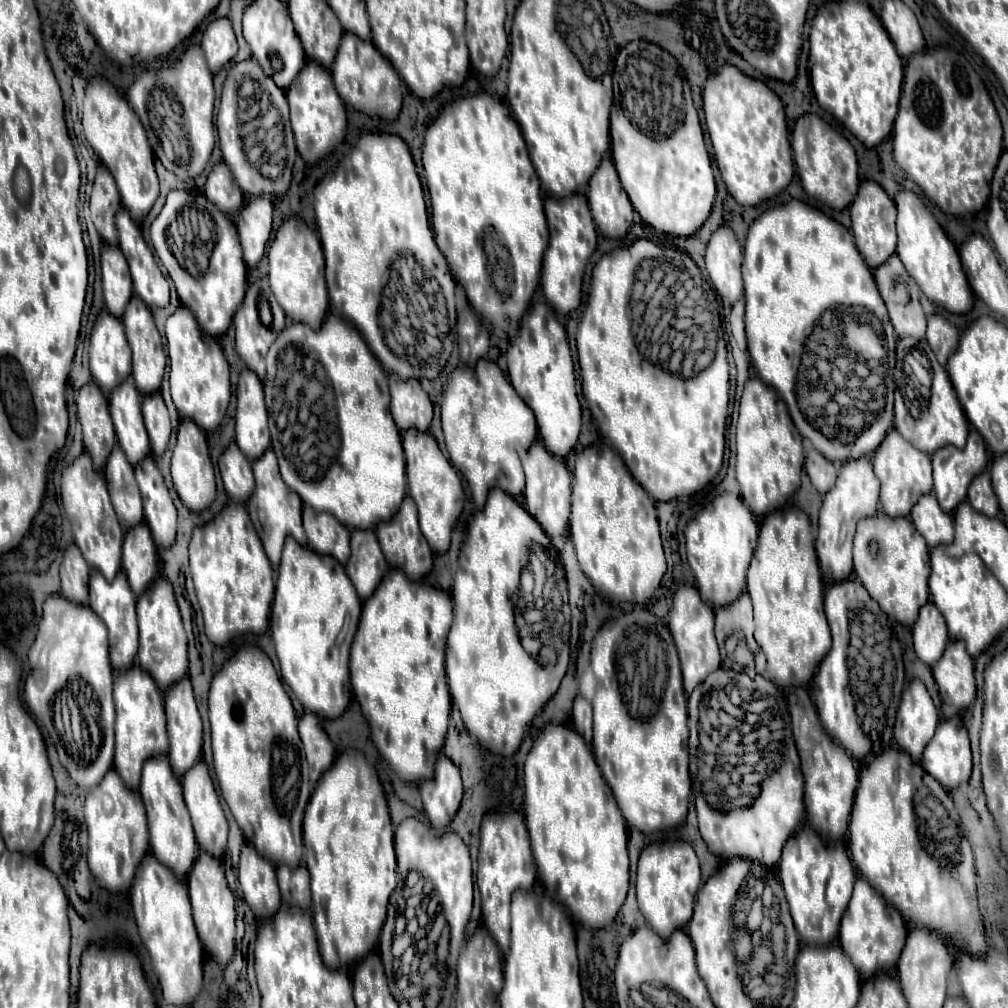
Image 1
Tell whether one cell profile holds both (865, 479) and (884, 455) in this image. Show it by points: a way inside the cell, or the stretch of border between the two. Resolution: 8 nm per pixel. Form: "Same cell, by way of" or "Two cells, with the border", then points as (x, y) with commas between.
Two cells, with the border (870, 457), (874, 473), (876, 474), (876, 477), (880, 480), (881, 483), (879, 494), (880, 511)

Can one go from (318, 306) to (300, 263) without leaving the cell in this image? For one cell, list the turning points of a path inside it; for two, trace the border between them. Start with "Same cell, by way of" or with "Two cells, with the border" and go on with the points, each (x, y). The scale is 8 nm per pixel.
Same cell, by way of (304, 286)

